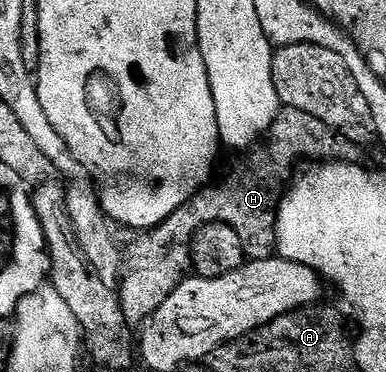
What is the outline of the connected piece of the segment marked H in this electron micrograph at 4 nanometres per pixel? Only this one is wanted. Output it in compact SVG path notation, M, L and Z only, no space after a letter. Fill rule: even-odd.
M283 108L269 131L271 141L263 153L252 154L243 165L236 166L223 177L215 176L161 225L139 236L142 238L135 243L134 250L125 254L122 280L116 290L122 313L131 326L141 326L191 272L190 244L202 225L217 221L233 225L251 261L263 261L275 256L278 247L278 206L291 180L290 172L294 164L298 157L322 157L330 149L329 143L322 141L317 128L319 126L314 118L304 111Z

